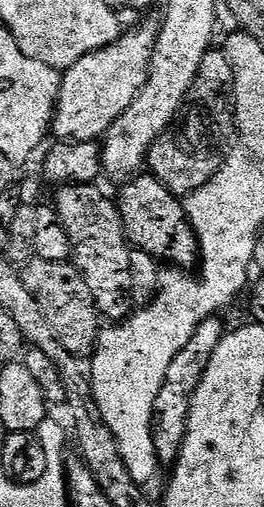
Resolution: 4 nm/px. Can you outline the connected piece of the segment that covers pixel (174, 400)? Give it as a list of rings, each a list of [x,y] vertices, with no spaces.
[[[219,317],[205,318],[200,326],[190,336],[186,348],[174,356],[169,371],[166,372],[166,380],[158,392],[155,421],[154,440],[156,444],[156,457],[161,462],[175,463],[180,457],[180,450],[184,447],[184,437],[188,434],[188,420],[192,417],[192,397],[196,395],[196,389],[200,386],[202,376],[218,348],[220,339],[226,333],[226,327],[219,322]]]

